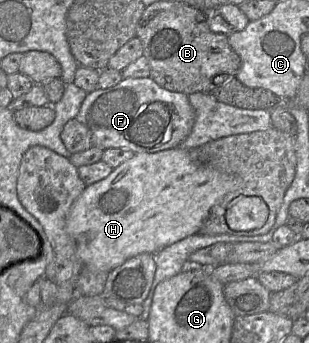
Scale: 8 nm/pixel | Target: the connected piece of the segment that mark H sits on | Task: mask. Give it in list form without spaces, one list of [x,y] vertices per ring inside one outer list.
[[[178,146],[155,153],[135,153],[132,158],[114,168],[106,178],[85,187],[69,209],[66,229],[83,267],[111,271],[131,257],[142,253],[155,254],[197,234],[211,208],[227,193],[239,188],[239,179],[198,163],[193,150]]]

